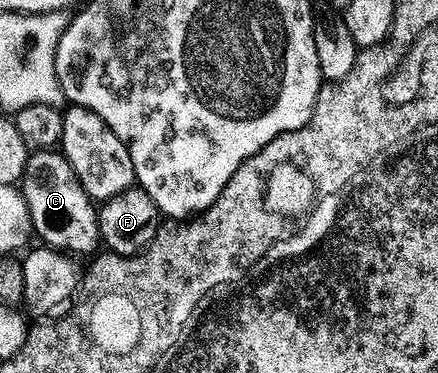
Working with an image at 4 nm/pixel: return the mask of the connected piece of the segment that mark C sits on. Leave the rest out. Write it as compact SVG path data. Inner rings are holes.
M37 151L27 158L26 171L23 173L21 192L29 207L31 225L34 234L41 237L48 248L56 249L74 256L94 254L101 243L99 235L99 219L96 204L91 201L87 192L80 187L75 172L66 157L57 151Z

